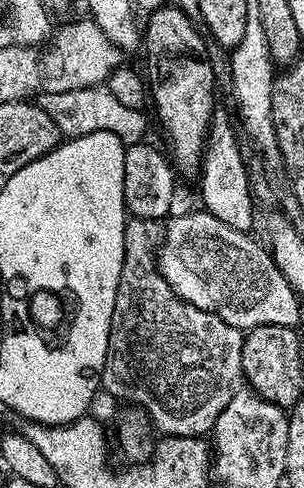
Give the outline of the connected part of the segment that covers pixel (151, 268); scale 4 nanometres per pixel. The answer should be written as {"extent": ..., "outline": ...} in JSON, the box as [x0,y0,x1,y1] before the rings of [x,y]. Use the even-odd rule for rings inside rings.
{"extent":[101,218,244,437],"outline":[[[127,218],[126,228],[124,229],[124,269],[120,269],[120,285],[116,289],[116,305],[114,306],[112,325],[108,333],[108,353],[104,357],[101,386],[108,394],[115,395],[118,399],[127,399],[130,405],[140,409],[157,430],[158,427],[162,430],[161,434],[163,436],[183,435],[184,437],[192,437],[196,435],[206,437],[213,432],[217,418],[220,417],[220,413],[224,411],[225,406],[232,401],[233,395],[243,386],[242,341],[244,335],[239,328],[228,325],[228,321],[224,321],[204,309],[196,309],[196,305],[181,299],[172,289],[172,285],[168,285],[168,281],[158,272],[156,262],[158,249],[162,246],[163,234],[164,227],[159,220]]]}

